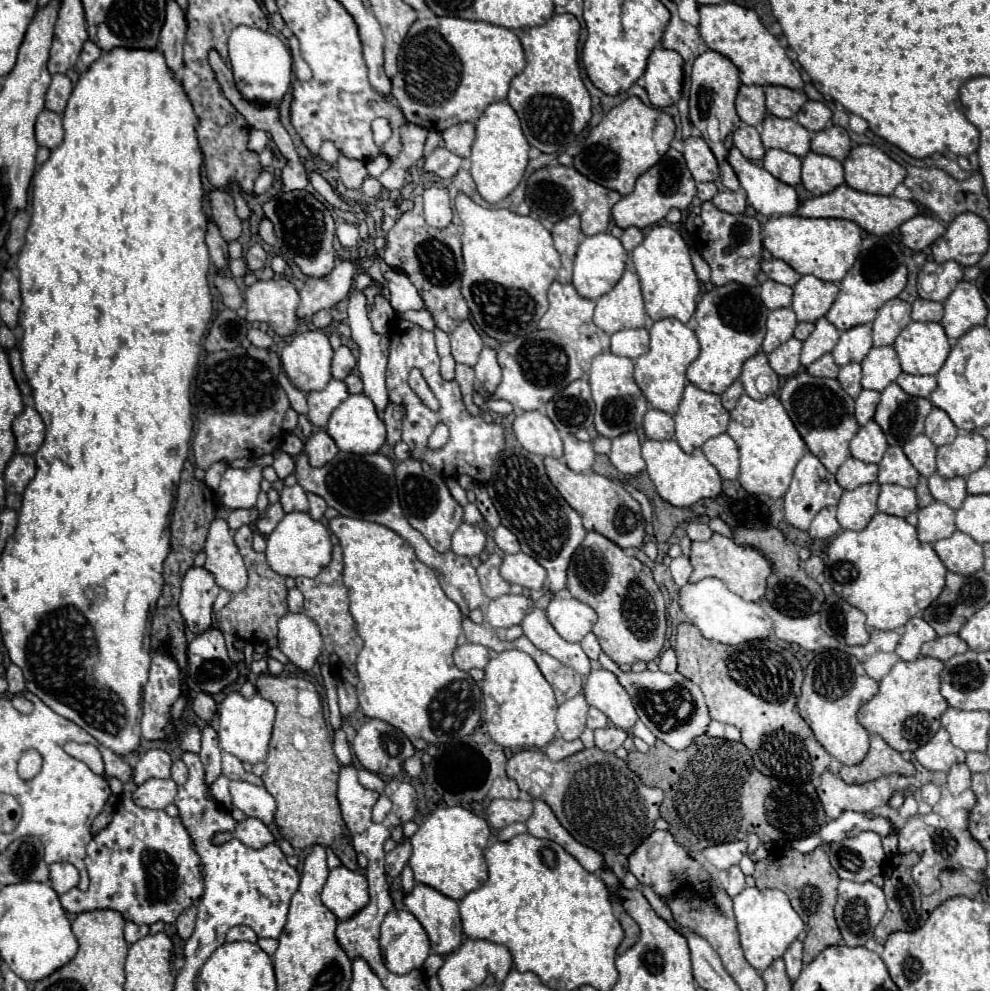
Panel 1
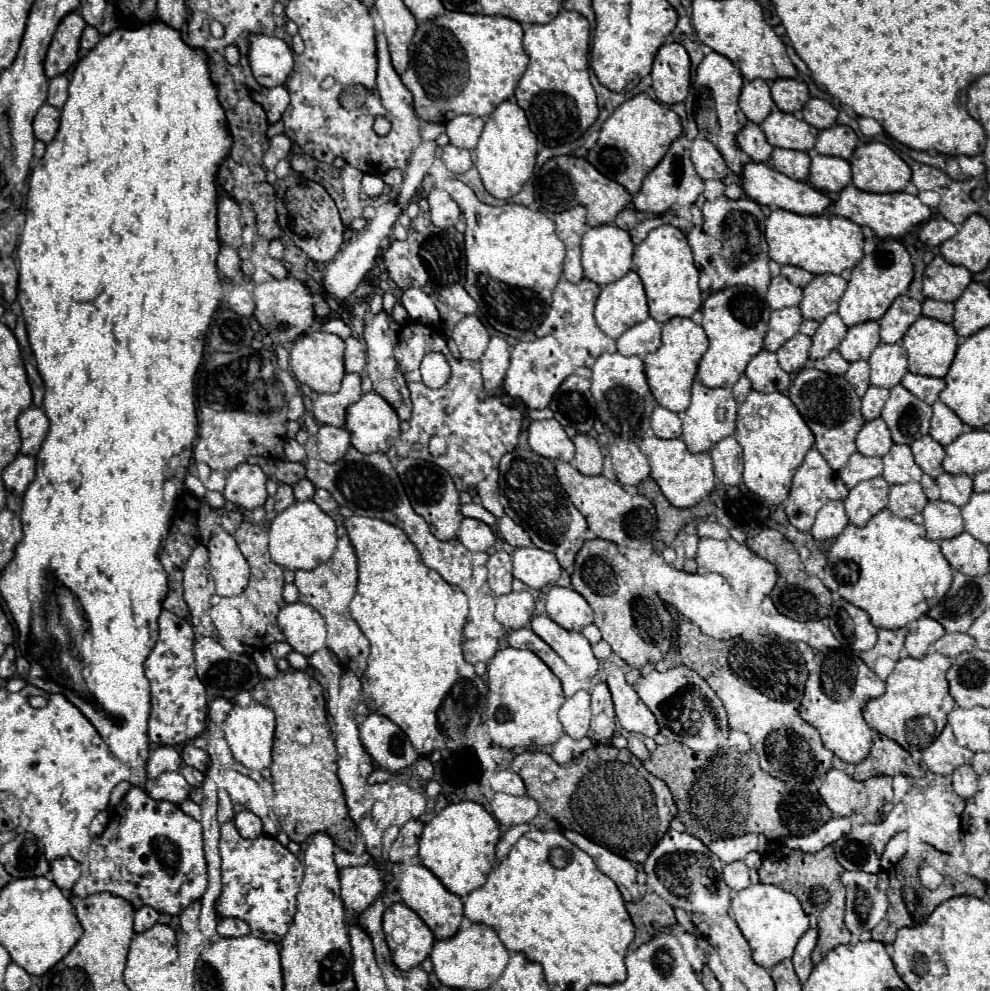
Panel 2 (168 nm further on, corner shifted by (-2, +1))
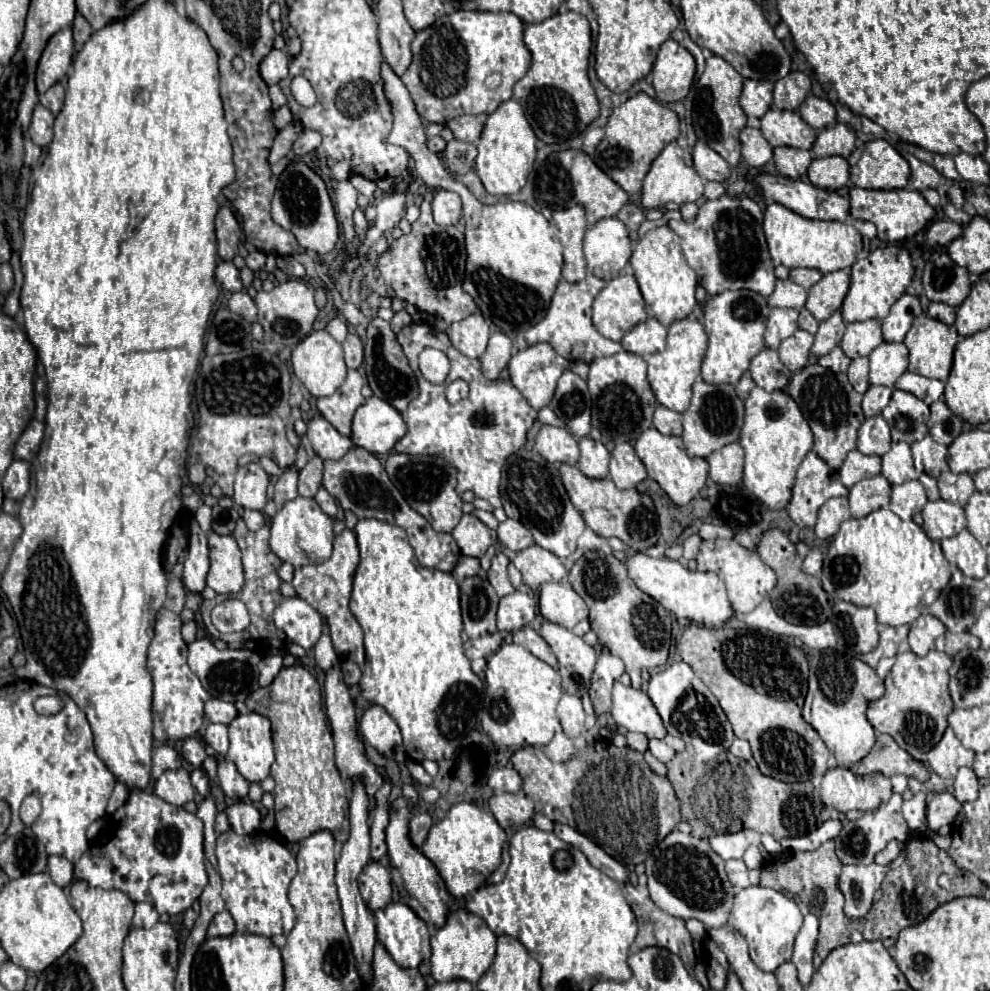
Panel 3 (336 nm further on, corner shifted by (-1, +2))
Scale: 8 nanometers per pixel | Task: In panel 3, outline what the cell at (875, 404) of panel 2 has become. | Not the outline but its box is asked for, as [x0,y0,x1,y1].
[862,386,892,418]

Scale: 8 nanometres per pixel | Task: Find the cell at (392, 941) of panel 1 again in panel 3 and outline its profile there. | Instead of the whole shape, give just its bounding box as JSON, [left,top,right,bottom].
[376,902,430,968]

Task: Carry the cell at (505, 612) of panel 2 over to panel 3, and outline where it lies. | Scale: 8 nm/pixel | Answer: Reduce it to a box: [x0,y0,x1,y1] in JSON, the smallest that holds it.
[498,590,536,632]

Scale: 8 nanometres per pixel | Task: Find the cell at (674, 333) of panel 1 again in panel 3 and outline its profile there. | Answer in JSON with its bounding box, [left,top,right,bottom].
[648,316,708,412]

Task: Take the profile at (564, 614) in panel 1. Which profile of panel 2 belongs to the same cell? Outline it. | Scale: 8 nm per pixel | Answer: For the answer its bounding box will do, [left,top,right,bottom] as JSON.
[547,587,593,631]

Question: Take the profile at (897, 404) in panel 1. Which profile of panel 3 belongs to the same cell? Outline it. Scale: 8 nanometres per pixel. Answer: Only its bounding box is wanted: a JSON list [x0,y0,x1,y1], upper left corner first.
[882,390,928,442]

